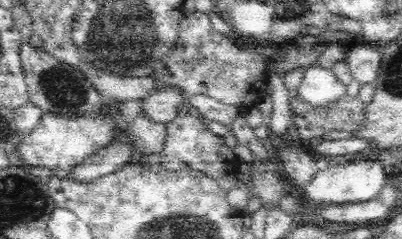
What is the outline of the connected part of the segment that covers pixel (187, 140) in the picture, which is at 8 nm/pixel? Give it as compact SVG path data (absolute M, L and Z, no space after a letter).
M196 113L176 117L165 125L166 139L159 159L160 167L166 171L175 172L188 168L200 171L210 177L226 192L240 188L236 178L236 168L239 158L235 155L233 144L227 138L218 136L203 125L204 121Z

